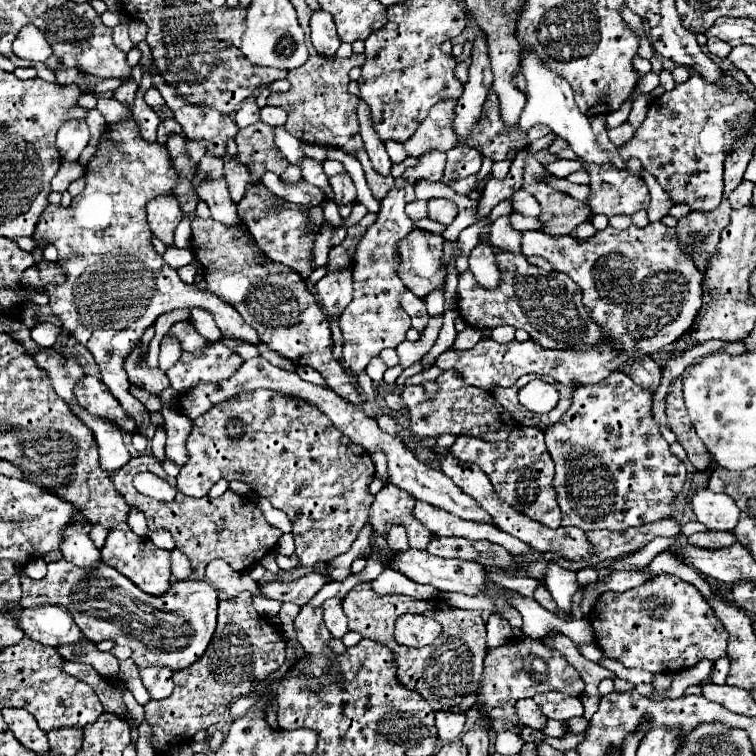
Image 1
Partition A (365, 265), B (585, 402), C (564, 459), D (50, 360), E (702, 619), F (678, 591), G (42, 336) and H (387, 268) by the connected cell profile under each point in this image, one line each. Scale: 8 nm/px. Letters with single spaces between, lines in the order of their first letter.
A H
B C
D
E F
G

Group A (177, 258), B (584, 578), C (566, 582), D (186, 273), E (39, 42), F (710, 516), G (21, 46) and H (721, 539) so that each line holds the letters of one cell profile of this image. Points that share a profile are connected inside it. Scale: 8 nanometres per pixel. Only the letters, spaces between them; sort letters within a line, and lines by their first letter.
A
B
C
D
E G
F
H

